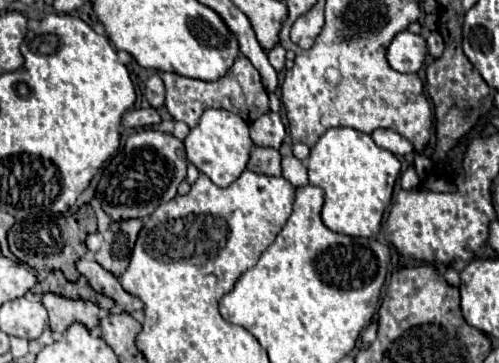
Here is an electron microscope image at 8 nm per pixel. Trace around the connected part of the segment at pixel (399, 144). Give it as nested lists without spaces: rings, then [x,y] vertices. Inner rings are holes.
[[[376,129],[372,133],[372,139],[376,141],[376,145],[380,145],[382,149],[388,149],[396,155],[406,155],[406,153],[414,153],[414,145],[408,143],[402,135],[398,135],[396,131],[390,129]]]

